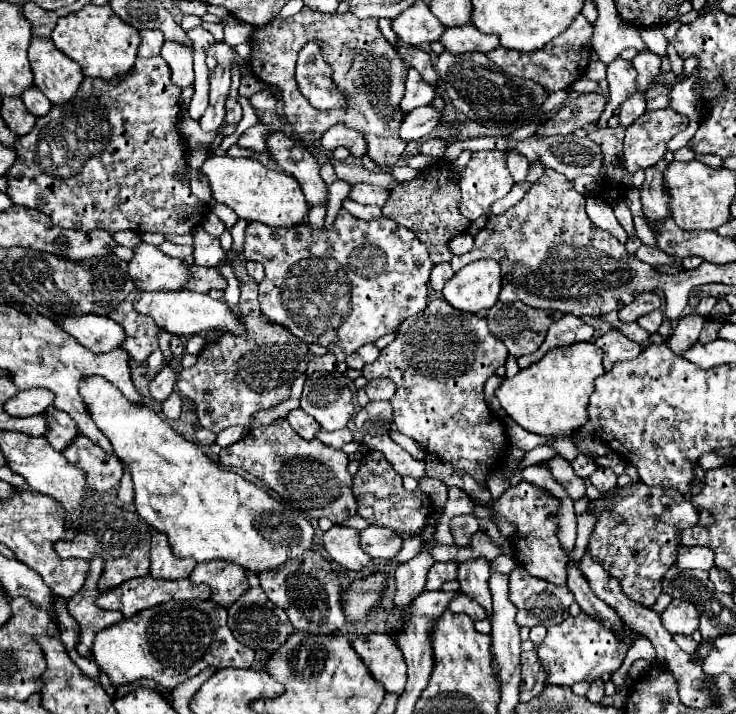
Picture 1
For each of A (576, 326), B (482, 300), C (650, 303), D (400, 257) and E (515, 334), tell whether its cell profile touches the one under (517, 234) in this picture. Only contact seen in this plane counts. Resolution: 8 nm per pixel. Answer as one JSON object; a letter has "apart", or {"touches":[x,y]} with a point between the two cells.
{"A":{"touches":[572,314]},"B":{"touches":[500,272]},"C":{"touches":[638,294]},"D":"apart","E":{"touches":[531,306]}}

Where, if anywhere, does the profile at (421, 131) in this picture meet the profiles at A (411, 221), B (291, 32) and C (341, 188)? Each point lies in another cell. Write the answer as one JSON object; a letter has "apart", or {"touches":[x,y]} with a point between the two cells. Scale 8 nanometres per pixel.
{"A":"apart","B":{"touches":[399,129]},"C":"apart"}

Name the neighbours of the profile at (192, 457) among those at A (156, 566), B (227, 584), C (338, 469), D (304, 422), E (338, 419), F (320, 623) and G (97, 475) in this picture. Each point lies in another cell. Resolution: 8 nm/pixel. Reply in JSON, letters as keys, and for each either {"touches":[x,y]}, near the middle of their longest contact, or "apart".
{"A":{"touches":[171,547]},"B":{"touches":[224,561]},"C":{"touches":[224,467]},"D":"apart","E":"apart","F":{"touches":[285,562]},"G":{"touches":[118,459]}}

